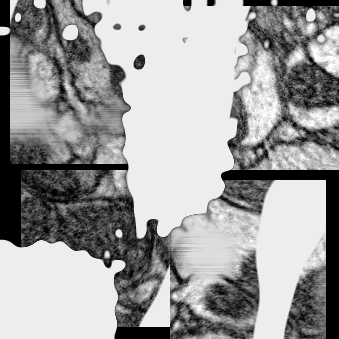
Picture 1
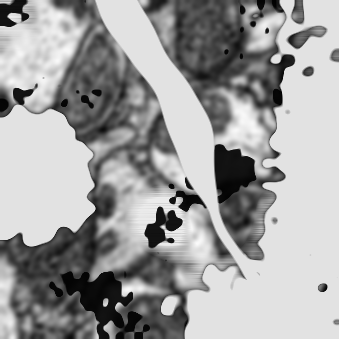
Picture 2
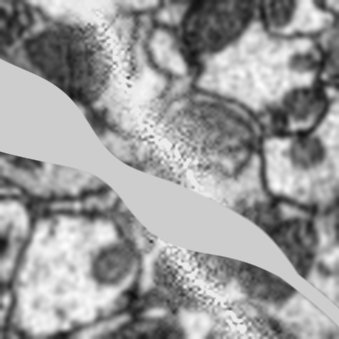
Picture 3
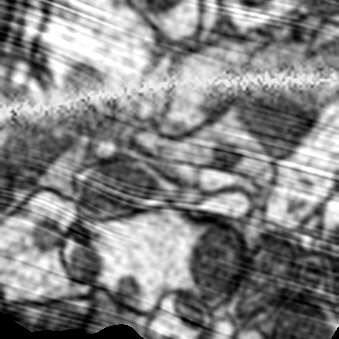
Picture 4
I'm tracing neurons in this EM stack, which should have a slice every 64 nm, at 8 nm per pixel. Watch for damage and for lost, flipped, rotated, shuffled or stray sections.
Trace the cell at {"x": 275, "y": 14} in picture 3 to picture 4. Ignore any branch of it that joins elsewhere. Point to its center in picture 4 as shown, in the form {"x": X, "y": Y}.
{"x": 177, "y": 315}

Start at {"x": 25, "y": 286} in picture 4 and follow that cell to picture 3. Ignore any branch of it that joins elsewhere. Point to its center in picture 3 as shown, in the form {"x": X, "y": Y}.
{"x": 323, "y": 167}

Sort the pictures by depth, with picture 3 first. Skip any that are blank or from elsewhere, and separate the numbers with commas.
3, 4, 2, 1

